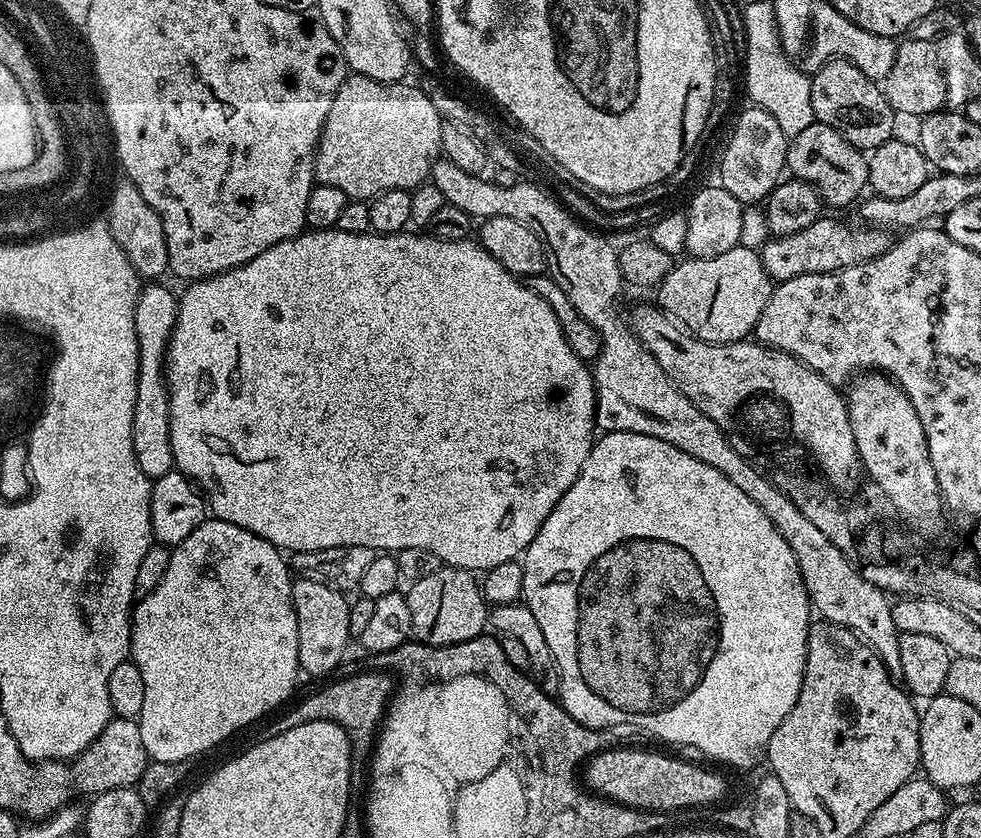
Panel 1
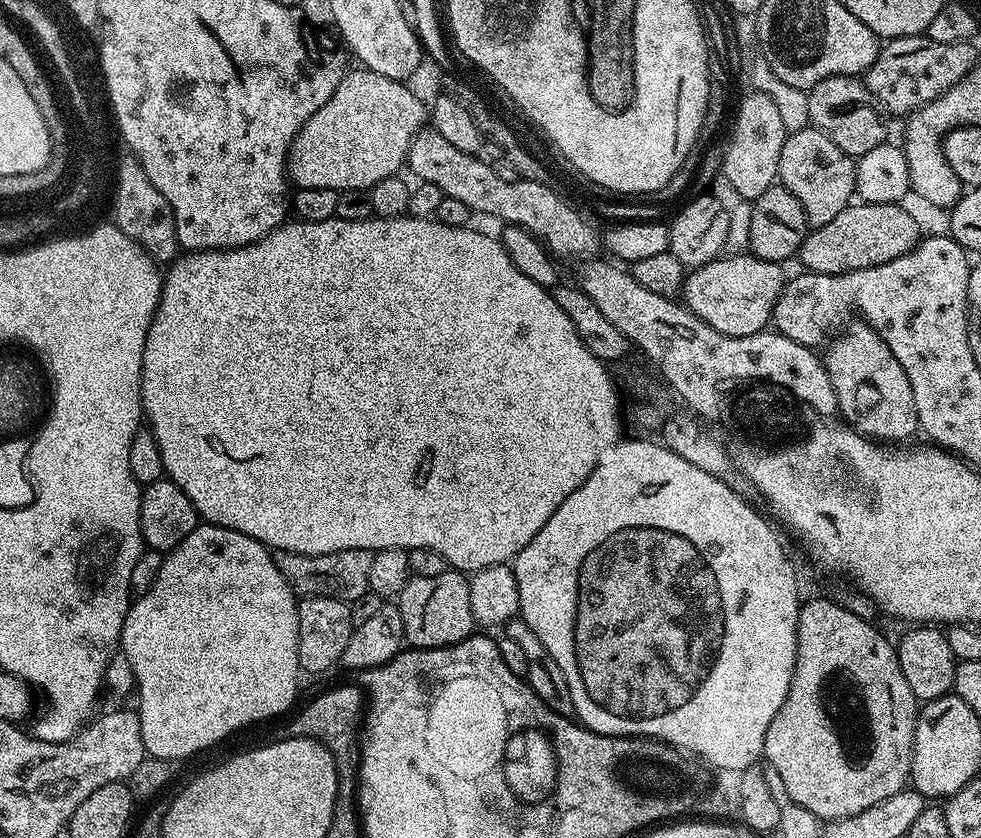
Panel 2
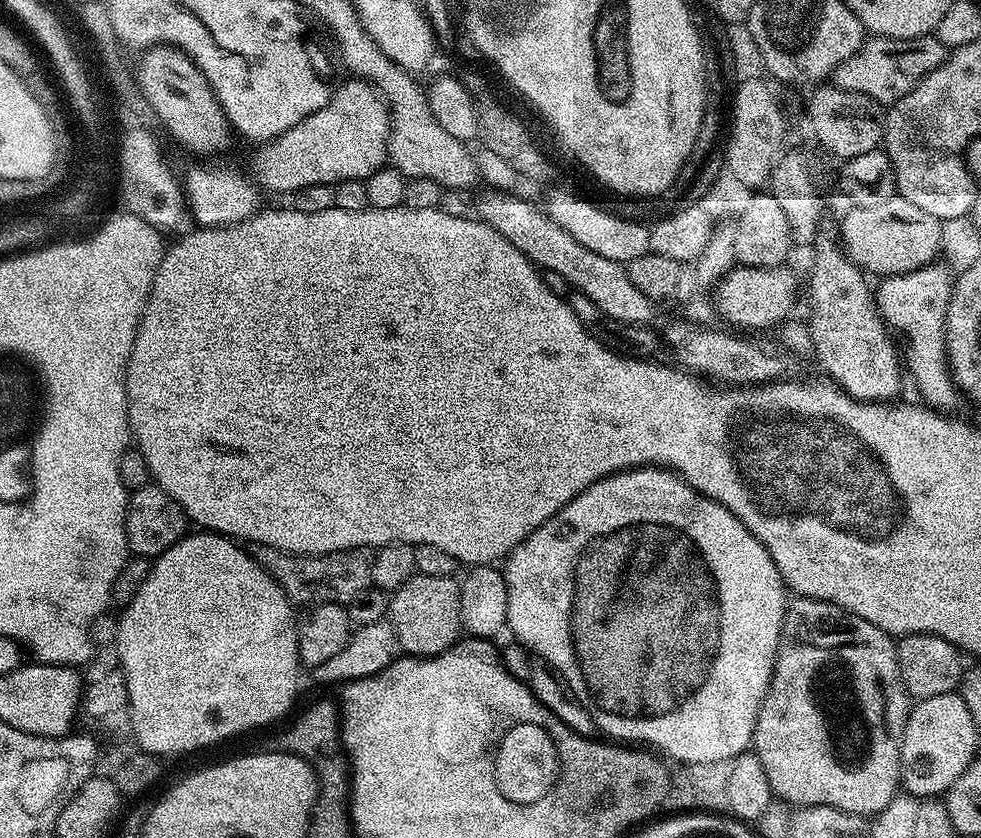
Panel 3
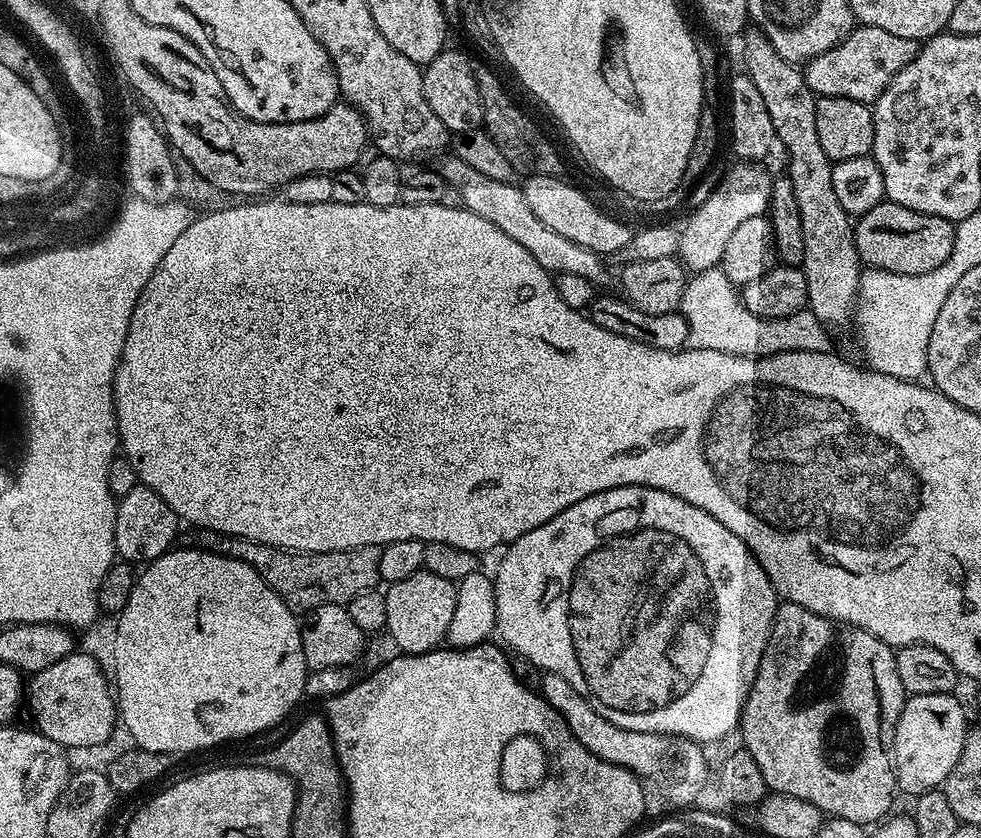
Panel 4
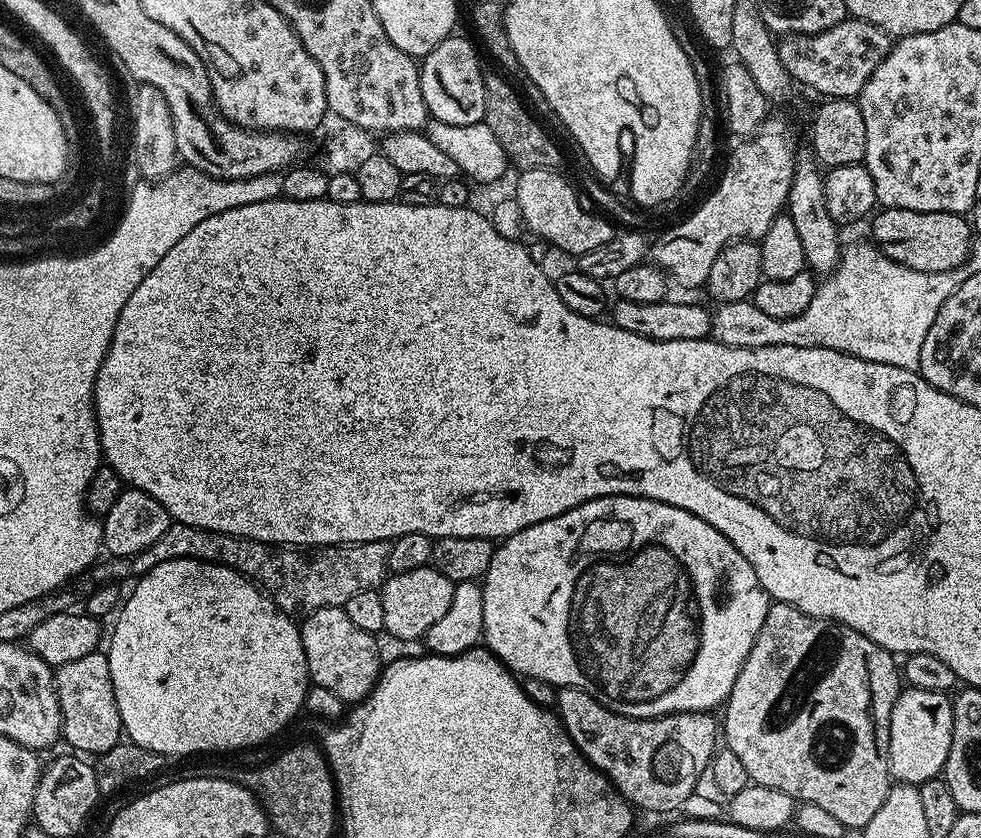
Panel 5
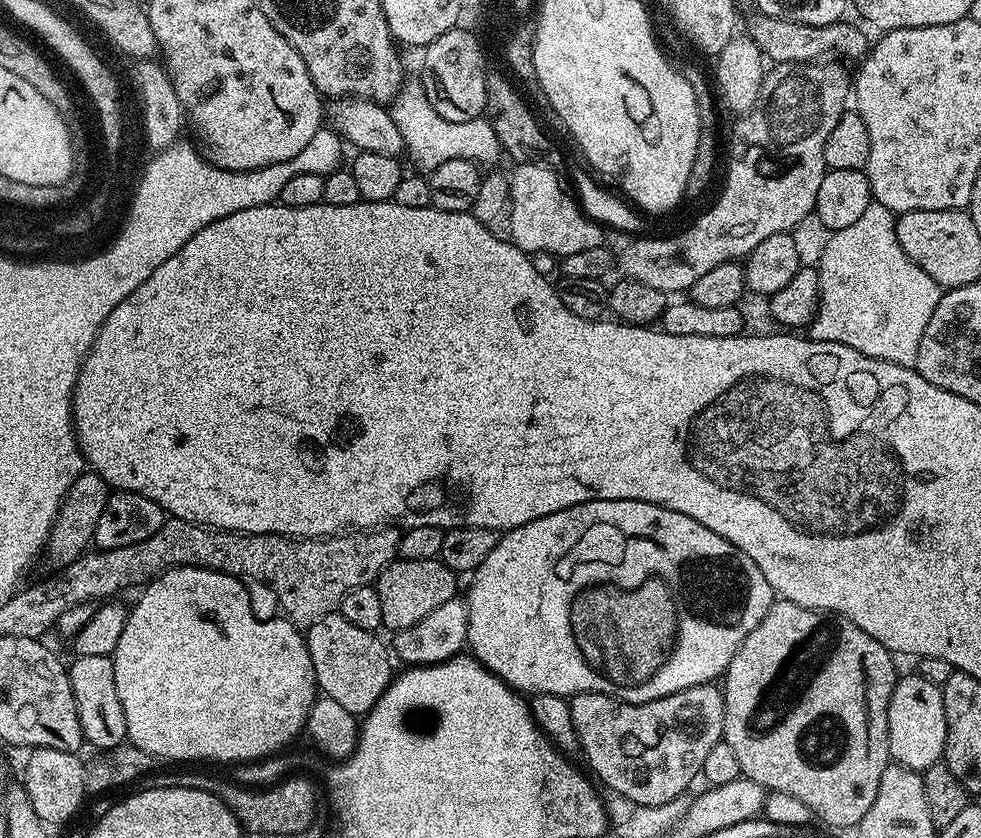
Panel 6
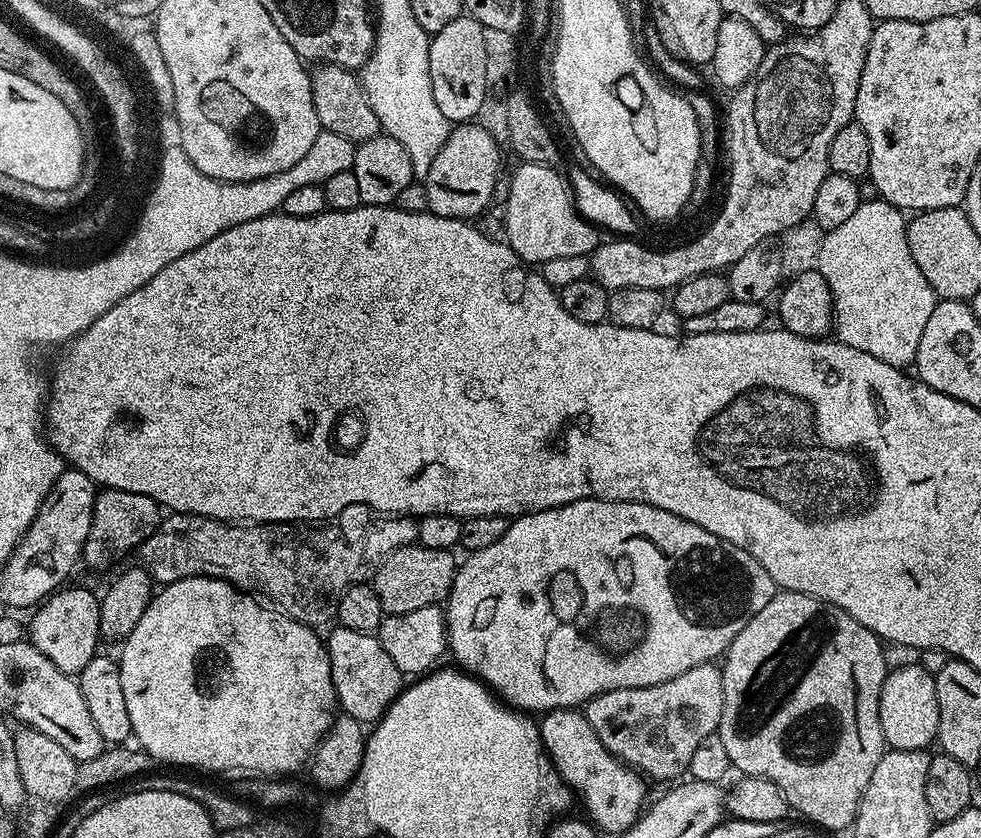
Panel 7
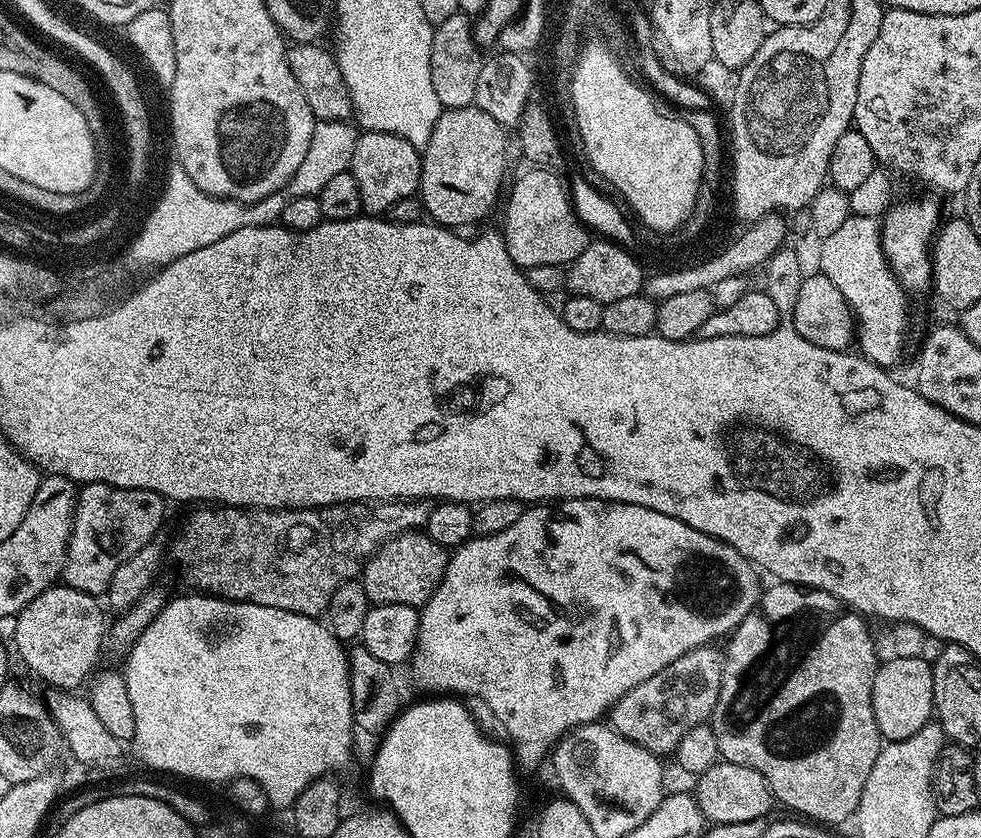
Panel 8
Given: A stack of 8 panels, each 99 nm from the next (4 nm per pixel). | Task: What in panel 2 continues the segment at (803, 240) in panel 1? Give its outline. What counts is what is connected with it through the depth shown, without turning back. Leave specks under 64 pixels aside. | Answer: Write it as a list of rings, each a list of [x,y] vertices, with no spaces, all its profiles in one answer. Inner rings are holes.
[[[853,202],[837,214],[826,226],[818,226],[809,231],[802,242],[798,260],[809,272],[821,272],[838,276],[841,272],[853,272],[870,266],[882,266],[911,248],[922,239],[922,231],[916,220],[900,204],[866,204]]]

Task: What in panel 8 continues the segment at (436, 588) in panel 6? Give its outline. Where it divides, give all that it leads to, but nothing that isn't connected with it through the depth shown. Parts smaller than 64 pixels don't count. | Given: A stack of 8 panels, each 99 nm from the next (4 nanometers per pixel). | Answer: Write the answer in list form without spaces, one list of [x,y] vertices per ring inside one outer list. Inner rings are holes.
[[[427,531],[403,532],[388,540],[366,561],[362,583],[372,604],[423,606],[442,582],[450,559],[449,553],[428,537]]]

